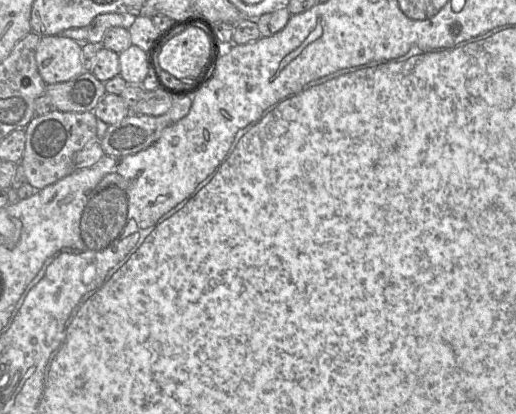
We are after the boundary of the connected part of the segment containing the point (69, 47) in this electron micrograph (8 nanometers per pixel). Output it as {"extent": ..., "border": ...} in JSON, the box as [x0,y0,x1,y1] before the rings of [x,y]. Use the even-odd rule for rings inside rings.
{"extent":[36,35,84,85],"border":[[[61,35],[41,36],[36,49],[36,63],[40,76],[46,85],[69,81],[84,71],[82,44]]]}

